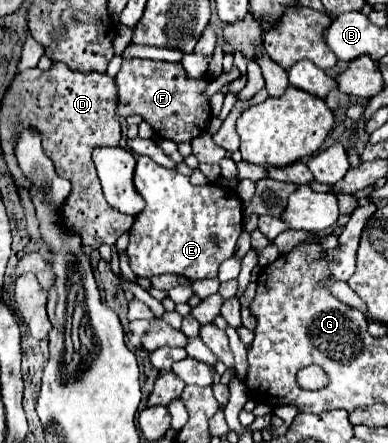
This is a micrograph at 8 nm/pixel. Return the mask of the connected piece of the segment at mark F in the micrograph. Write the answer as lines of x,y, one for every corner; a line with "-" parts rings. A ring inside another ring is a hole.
129,58
123,60
119,74
115,76
119,88
119,104
117,116
139,114
145,122
149,122
159,138
167,138
173,142
191,142
207,130
211,118
211,106
205,98
205,126
203,126
203,92
209,84
209,78
189,78
181,62
159,62
159,60

